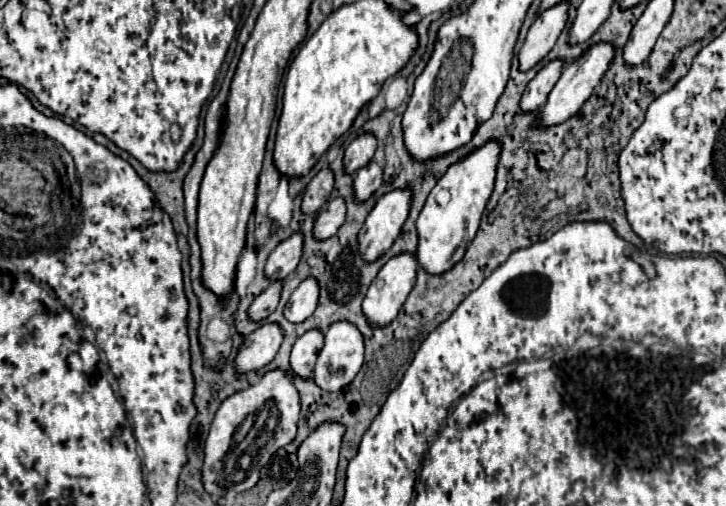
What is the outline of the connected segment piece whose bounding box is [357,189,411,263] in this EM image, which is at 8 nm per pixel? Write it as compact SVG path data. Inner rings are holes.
M399 189L393 193L385 193L377 201L357 239L359 253L367 263L373 263L383 257L393 245L393 241L399 237L401 225L409 215L409 201L409 193Z

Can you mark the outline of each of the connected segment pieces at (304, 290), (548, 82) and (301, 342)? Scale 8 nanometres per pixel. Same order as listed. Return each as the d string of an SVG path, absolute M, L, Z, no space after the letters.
M309 277L293 291L289 303L283 309L285 319L289 323L303 323L313 315L317 307L317 299L319 299L319 285L317 281L313 281L313 277Z
M551 61L549 65L545 65L527 85L519 107L523 113L533 113L537 109L541 109L541 105L545 105L545 97L549 95L549 89L553 89L553 81L557 81L557 77L561 77L561 61Z
M311 329L307 333L303 333L291 351L291 371L303 379L309 379L313 375L315 369L315 361L317 361L317 353L321 351L321 337L323 333L317 329Z

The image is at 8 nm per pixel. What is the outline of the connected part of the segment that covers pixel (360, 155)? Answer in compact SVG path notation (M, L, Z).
M361 135L357 137L347 149L345 149L345 157L343 157L343 167L347 175L355 175L361 167L365 167L371 159L373 153L377 149L377 139L369 137L369 135Z

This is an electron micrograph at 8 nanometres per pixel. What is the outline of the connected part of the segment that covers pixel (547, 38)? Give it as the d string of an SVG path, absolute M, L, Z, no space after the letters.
M567 1L561 5L555 5L553 9L547 9L541 13L541 17L535 19L531 25L527 39L519 51L519 71L529 71L533 69L555 45L559 33L565 27L567 21Z

